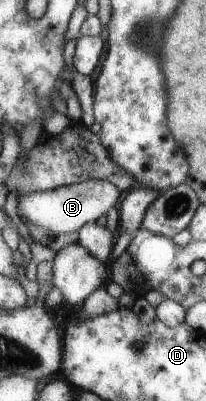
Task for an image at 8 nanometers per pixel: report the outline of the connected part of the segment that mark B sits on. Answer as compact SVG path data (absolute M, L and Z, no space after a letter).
M88 178L52 191L41 191L18 197L18 214L21 220L29 221L50 230L56 235L78 231L89 223L96 223L101 216L107 216L110 208L118 207L123 192L106 179Z

